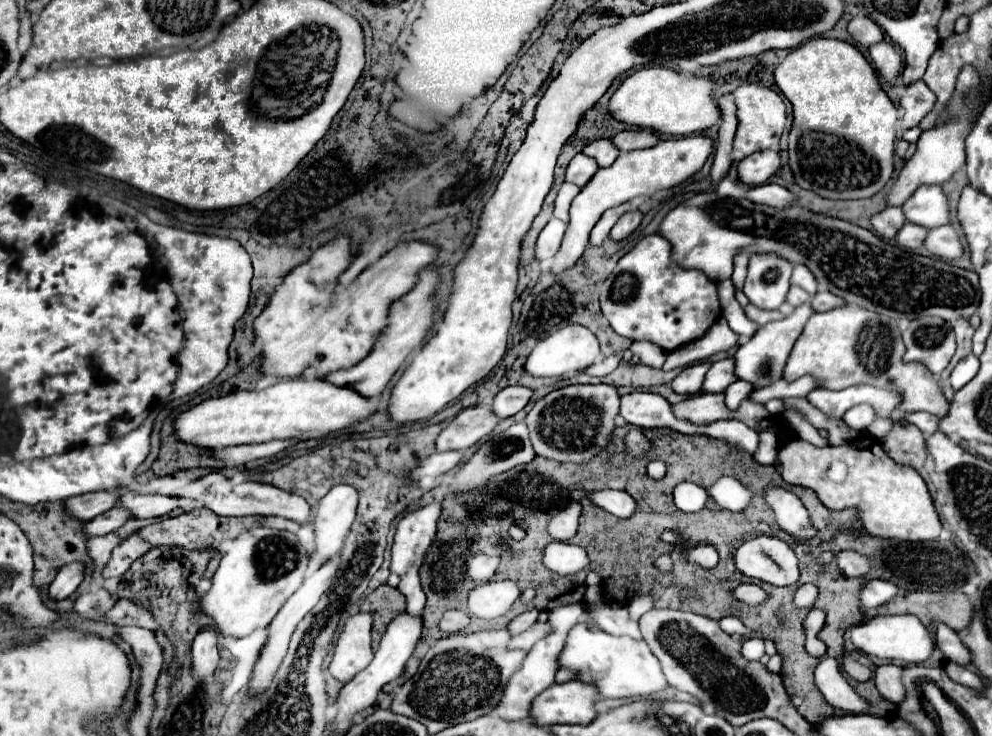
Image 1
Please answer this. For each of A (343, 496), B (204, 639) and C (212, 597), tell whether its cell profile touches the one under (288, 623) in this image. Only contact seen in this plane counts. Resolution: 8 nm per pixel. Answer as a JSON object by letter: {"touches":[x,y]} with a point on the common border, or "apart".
{"A":{"touches":[330,558]},"B":"apart","C":{"touches":[285,602]}}

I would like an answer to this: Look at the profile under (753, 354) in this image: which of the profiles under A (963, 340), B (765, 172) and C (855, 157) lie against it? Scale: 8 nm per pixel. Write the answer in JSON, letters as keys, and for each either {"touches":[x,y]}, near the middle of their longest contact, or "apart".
{"A":"apart","B":"apart","C":"apart"}

